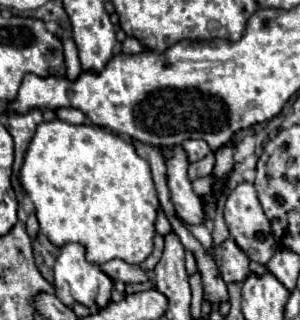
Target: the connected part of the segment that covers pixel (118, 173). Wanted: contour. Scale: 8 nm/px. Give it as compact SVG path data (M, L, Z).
M63 120L43 122L37 126L25 154L21 186L35 204L41 232L55 246L61 248L67 242L81 242L87 248L87 260L91 260L91 264L105 264L113 258L141 264L153 252L153 238L157 234L155 220L161 206L149 162L137 154L129 140L91 124L75 126Z

